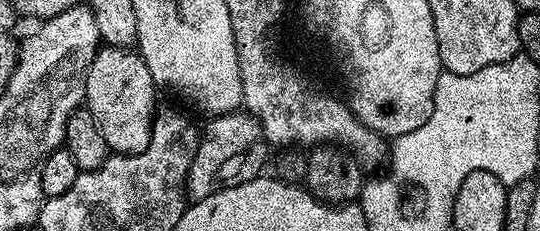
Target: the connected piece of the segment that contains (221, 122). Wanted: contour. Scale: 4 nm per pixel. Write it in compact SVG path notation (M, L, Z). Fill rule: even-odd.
M247 113L217 115L207 120L209 123L202 127L202 138L198 145L198 153L194 153L194 161L190 165L186 195L189 200L205 199L222 189L230 189L234 185L242 185L251 179L261 178L264 162L268 159L270 144L264 138L260 122Z

